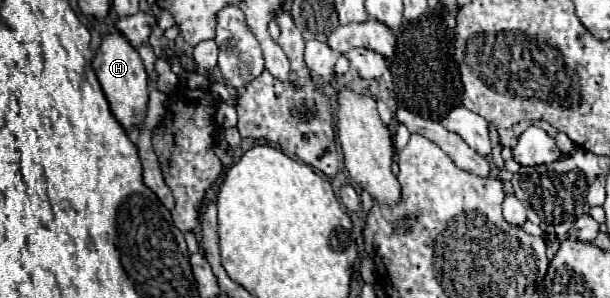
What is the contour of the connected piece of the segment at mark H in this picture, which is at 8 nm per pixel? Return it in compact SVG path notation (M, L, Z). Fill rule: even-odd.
M112 31L102 39L102 45L94 57L94 71L96 77L108 97L110 109L114 117L122 123L124 129L134 129L140 127L144 117L146 117L146 105L148 105L148 77L144 63L138 55L138 51L130 45L130 41L120 33Z

